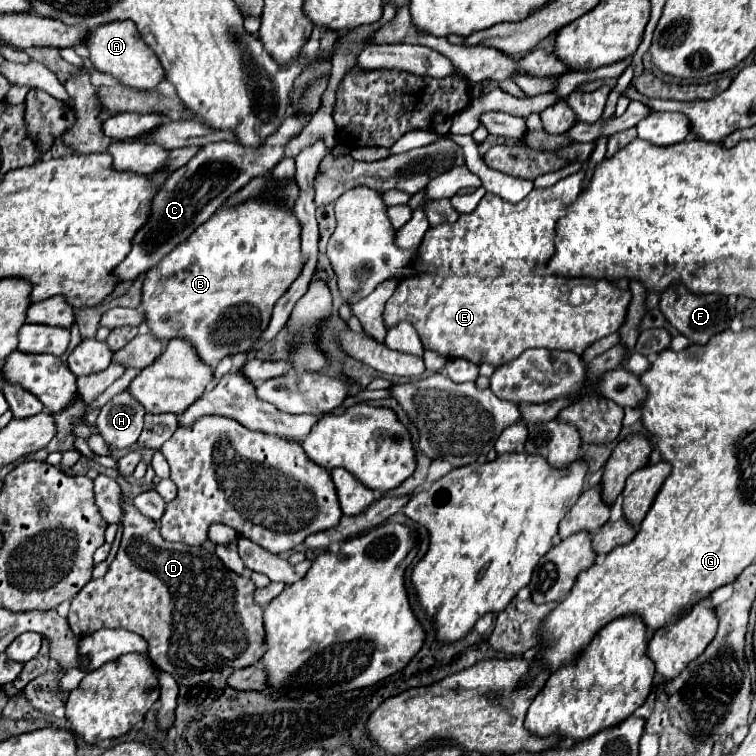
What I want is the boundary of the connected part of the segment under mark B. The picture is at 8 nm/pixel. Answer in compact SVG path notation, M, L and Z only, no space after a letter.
M253 198L236 207L222 207L148 271L142 293L146 325L162 341L174 337L188 339L208 365L216 365L226 355L244 355L268 325L274 303L300 275L304 261L306 257L300 251L300 223L284 203Z

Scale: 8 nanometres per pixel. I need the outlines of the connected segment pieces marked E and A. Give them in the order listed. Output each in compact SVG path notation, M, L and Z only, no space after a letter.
M574 173L546 189L532 189L520 203L508 203L498 195L486 193L472 211L472 215L460 215L456 223L442 223L440 227L430 227L424 241L420 243L420 273L416 277L402 279L394 295L386 303L384 323L394 327L398 321L406 319L418 331L422 343L438 351L446 359L464 357L476 365L494 363L504 365L510 359L522 355L522 351L532 347L560 349L582 355L594 341L612 335L620 329L626 319L630 291L622 291L612 281L596 281L596 295L590 303L570 305L568 295L574 285L590 283L588 279L564 279L548 271L548 261L554 255L556 223L564 217L568 205L574 203L580 193L584 175Z
M132 21L106 23L104 27L98 27L96 31L92 31L86 47L90 51L94 69L116 77L122 85L128 85L132 89L138 89L138 91L156 89L160 85L160 81L166 77L164 67L158 61L156 53L144 43L144 39L140 37L140 33L136 31L136 25Z

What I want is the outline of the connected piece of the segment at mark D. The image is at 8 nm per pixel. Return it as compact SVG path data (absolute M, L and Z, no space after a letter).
M122 501L122 519L120 519L122 527L124 527L124 533L122 533L122 543L120 543L120 549L118 549L118 555L116 559L112 561L108 573L102 577L102 579L92 579L70 603L70 613L68 613L68 623L70 623L70 629L78 635L78 637L84 637L88 635L90 631L98 631L98 629L112 629L112 627L120 627L120 629L126 629L126 631L132 631L136 635L140 635L148 647L150 647L150 659L156 667L160 667L160 671L166 671L166 673L176 673L176 675L196 675L196 671L222 671L222 669L244 669L248 665L254 665L260 661L260 657L264 655L266 651L266 631L264 631L264 619L262 619L262 607L254 601L254 591L256 591L256 585L252 583L252 579L248 575L238 575L234 571L230 571L224 563L220 563L220 559L210 553L208 549L204 549L204 555L202 555L202 547L188 547L184 543L172 543L172 541L166 541L162 535L160 535L160 529L158 525L144 517L132 503L124 503Z

